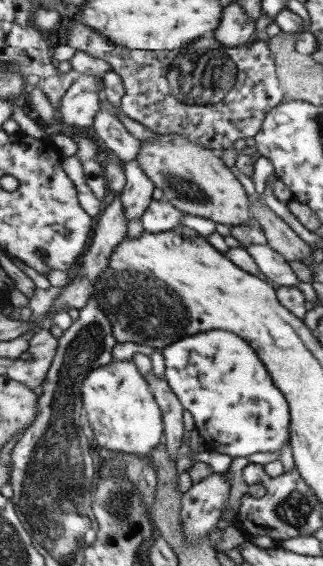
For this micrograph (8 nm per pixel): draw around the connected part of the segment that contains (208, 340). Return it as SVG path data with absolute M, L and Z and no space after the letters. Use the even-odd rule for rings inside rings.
M216 329L188 335L161 350L165 361L165 379L183 407L194 418L195 429L205 440L205 449L248 457L252 453L276 453L292 440L291 408L284 393L275 385L255 348L236 332Z

